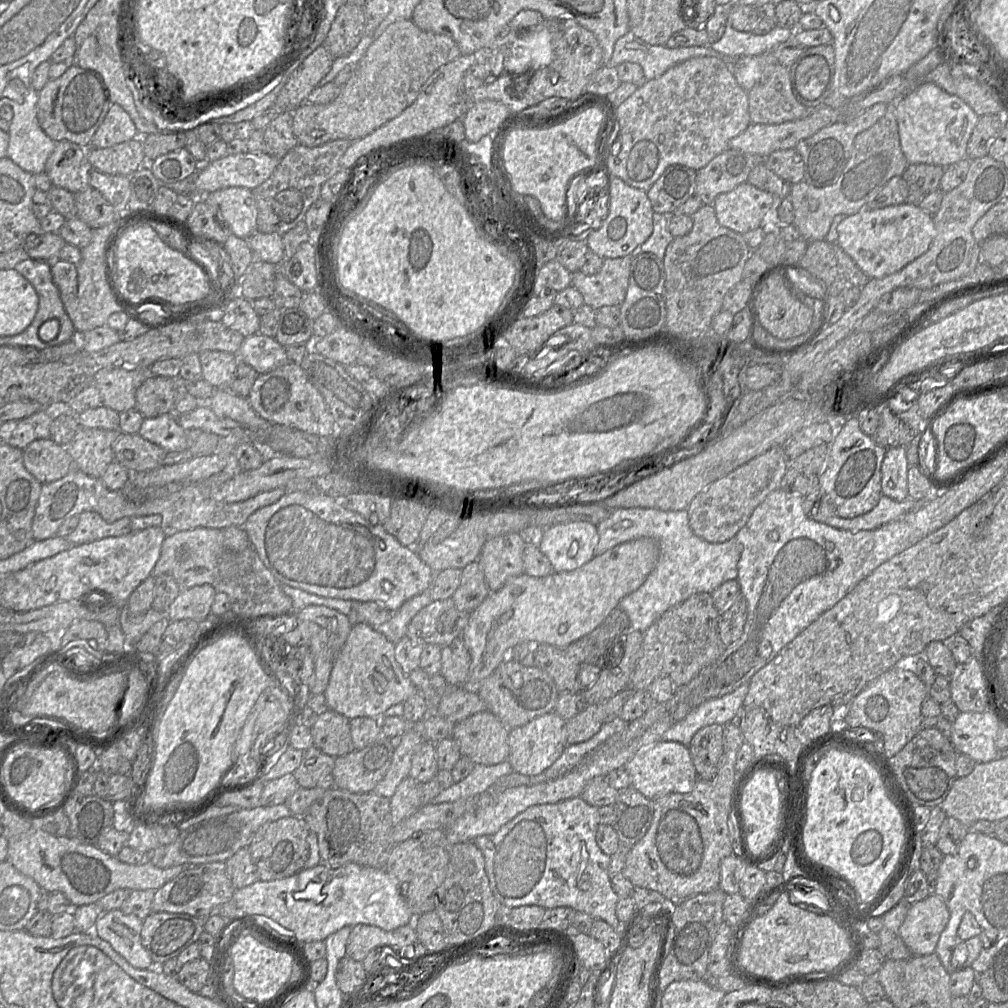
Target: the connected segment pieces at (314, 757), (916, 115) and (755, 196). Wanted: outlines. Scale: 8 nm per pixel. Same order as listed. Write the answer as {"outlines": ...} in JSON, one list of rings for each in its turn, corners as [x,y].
{"outlines":[[[[314,745],[302,751],[302,759],[293,774],[299,787],[313,788],[330,783],[335,757],[325,754]]],[[[923,83],[894,103],[900,145],[909,164],[947,167],[966,157],[966,148],[980,116],[961,98],[934,83]]],[[[744,182],[732,191],[718,195],[712,205],[721,226],[736,233],[745,234],[748,231],[768,224],[770,219],[773,219],[777,200],[771,193],[760,190],[748,182]]]]}

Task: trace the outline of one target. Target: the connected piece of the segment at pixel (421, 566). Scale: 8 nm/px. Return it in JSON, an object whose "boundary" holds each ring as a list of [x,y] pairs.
{"boundary":[[[287,492],[277,502],[258,509],[243,526],[251,546],[280,584],[327,598],[374,601],[391,612],[430,587],[435,572],[419,557],[416,547],[401,544],[382,524],[372,525],[320,492]]]}

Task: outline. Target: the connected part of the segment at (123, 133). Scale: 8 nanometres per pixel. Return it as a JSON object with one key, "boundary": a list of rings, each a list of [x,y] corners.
{"boundary":[[[118,104],[111,107],[97,131],[90,147],[102,149],[127,142],[138,137],[138,131],[128,113]]]}

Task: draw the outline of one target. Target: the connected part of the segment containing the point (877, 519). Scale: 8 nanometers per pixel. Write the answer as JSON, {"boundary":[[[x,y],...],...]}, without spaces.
{"boundary":[[[882,495],[878,504],[866,514],[854,518],[833,516],[826,519],[824,523],[835,529],[850,532],[875,530],[889,522],[901,518],[909,511],[918,511],[919,509],[915,509],[915,503],[916,500],[909,497],[904,501],[897,502]]]}

